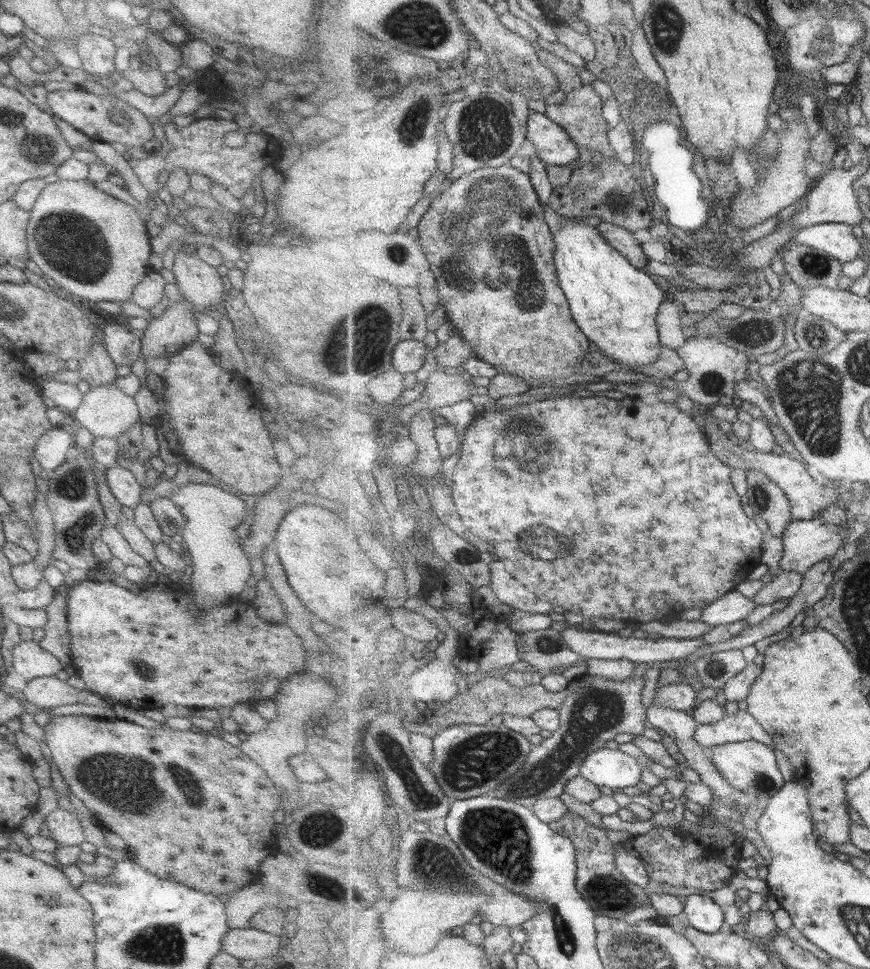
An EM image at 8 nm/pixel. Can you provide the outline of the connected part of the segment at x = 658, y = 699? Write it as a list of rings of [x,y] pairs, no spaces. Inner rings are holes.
[[[684,680],[679,683],[668,683],[656,688],[654,702],[661,707],[687,712],[694,709],[701,700],[701,693],[695,692]]]

